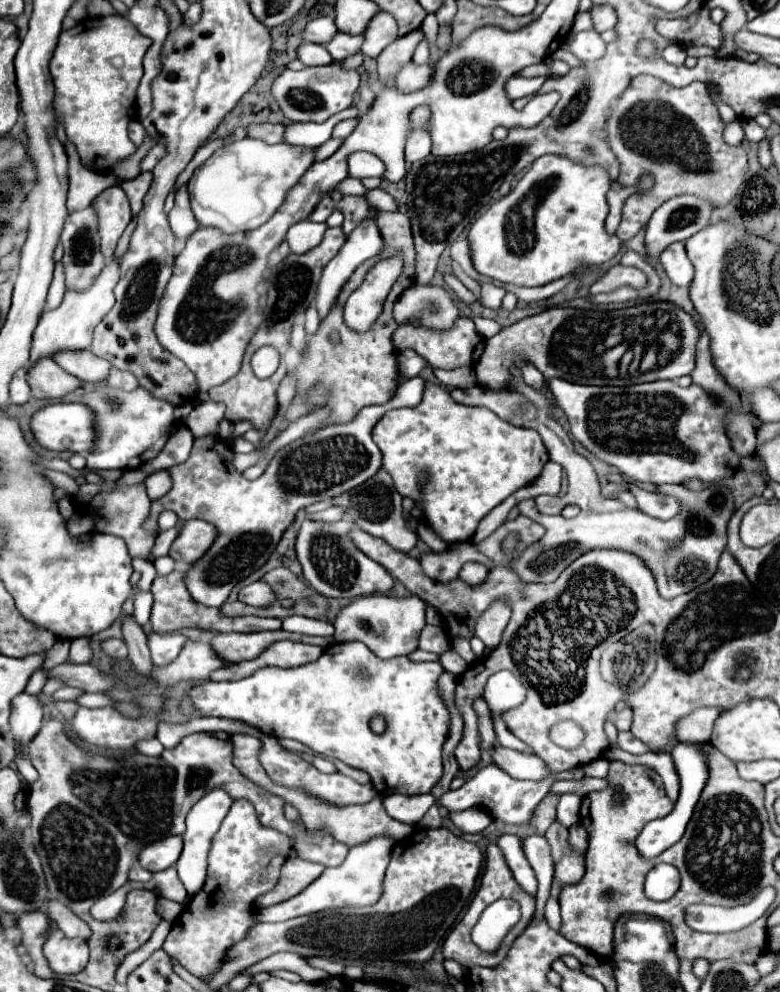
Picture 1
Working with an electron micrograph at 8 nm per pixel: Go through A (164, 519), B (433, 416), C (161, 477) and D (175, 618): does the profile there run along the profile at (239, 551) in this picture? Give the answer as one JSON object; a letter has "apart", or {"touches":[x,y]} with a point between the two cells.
{"A":{"touches":[162,511]},"B":{"touches":[384,415]},"C":{"touches":[169,490]},"D":{"touches":[191,594]}}

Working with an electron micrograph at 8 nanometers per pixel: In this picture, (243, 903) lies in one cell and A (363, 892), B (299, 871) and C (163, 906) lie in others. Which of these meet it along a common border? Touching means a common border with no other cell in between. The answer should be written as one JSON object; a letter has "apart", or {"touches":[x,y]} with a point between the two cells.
{"A":{"touches":[254,916]},"B":{"touches":[274,887]},"C":{"touches":[178,915]}}

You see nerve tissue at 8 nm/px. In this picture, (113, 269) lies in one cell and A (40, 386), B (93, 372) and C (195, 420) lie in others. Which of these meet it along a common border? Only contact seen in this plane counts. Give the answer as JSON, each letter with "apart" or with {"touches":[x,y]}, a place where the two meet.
{"A":{"touches":[39,360]},"B":{"touches":[71,350]},"C":"apart"}

